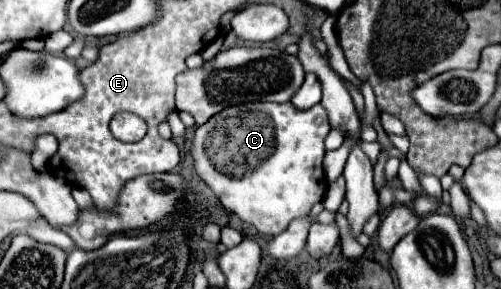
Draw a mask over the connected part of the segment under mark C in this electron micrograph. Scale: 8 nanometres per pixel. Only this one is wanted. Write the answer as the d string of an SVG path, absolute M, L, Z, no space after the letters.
M245 103L227 107L213 115L205 125L199 125L191 145L191 157L197 175L211 187L227 211L239 215L245 223L255 225L263 235L279 235L293 219L309 215L311 207L325 197L323 141L327 133L329 121L321 103L307 111L295 109L291 103Z

